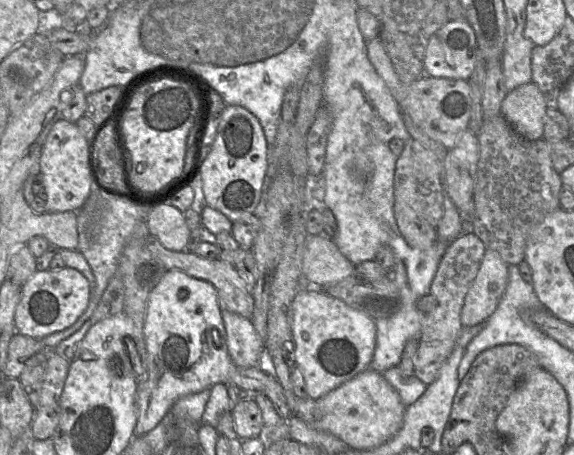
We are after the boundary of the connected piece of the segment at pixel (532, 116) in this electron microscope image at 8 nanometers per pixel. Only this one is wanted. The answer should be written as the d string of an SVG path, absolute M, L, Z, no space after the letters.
M531 81L508 91L500 113L519 135L528 140L538 140L543 138L546 109L542 92Z

